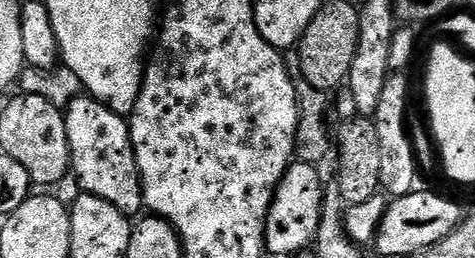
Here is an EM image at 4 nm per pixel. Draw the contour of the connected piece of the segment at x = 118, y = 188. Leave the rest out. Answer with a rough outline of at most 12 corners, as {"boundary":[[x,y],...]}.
{"boundary":[[92,97],[64,116],[80,190],[143,211],[126,116]]}

